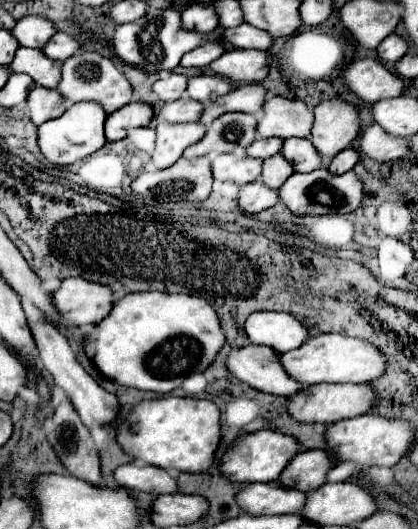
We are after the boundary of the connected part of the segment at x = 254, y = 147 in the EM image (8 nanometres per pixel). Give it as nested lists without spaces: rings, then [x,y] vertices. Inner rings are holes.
[[[273,137],[273,139],[257,139],[253,141],[249,147],[247,147],[247,157],[253,157],[253,159],[267,159],[267,157],[273,157],[275,153],[281,151],[281,139]]]

